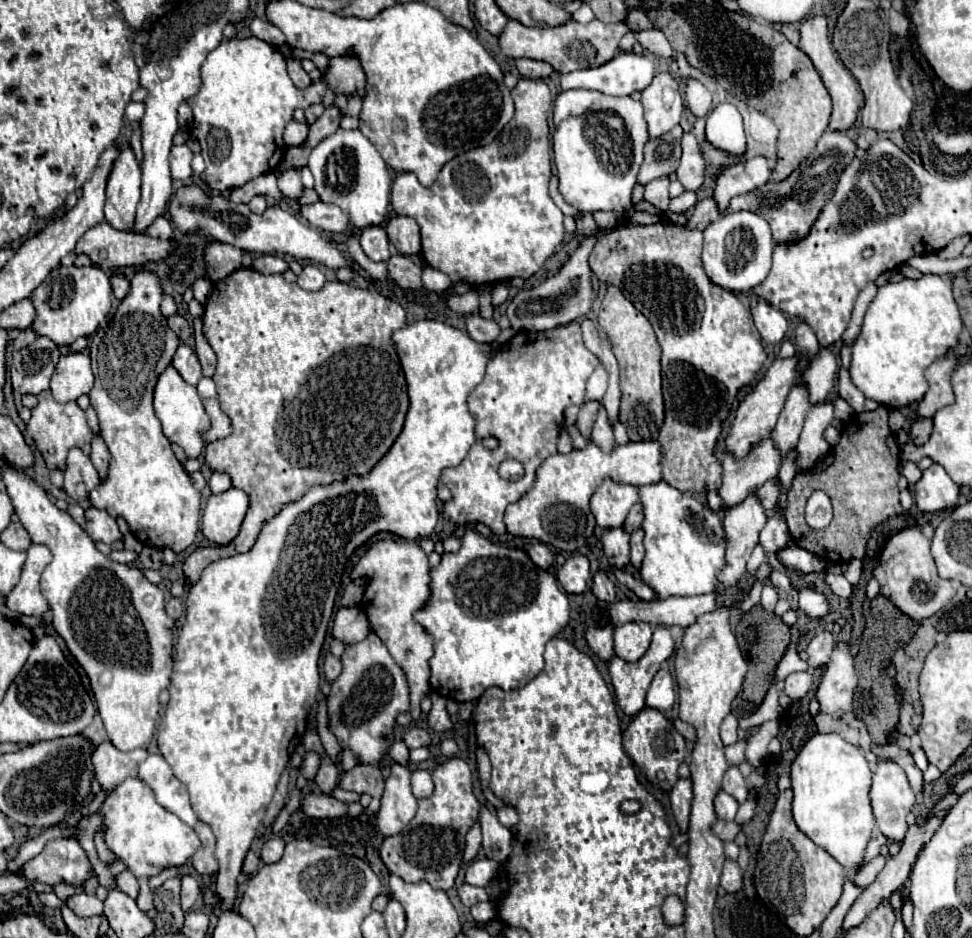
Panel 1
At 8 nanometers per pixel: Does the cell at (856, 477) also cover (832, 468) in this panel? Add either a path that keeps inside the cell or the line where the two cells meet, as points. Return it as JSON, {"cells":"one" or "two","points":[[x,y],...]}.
{"cells":"one","points":[[841,479]]}

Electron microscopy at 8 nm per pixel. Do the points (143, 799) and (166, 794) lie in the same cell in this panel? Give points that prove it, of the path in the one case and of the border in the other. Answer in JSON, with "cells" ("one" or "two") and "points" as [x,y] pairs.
{"cells":"two","points":[[138,777],[152,788],[156,801],[161,806],[164,806],[164,809],[176,814],[185,824],[194,827]]}

